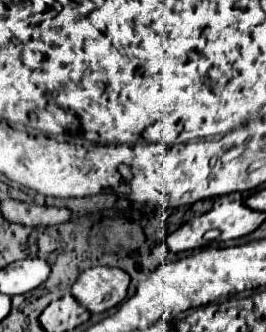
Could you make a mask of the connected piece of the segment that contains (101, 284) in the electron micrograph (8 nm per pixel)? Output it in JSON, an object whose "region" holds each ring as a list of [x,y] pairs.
{"region":[[[97,266],[81,272],[71,288],[71,294],[91,314],[99,314],[125,300],[129,280],[129,274],[121,268]]]}

